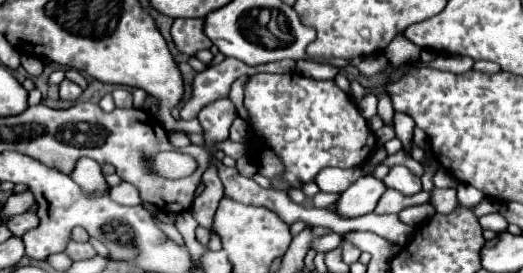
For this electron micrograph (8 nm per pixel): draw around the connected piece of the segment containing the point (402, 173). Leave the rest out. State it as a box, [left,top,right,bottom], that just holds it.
[383,166,423,196]

